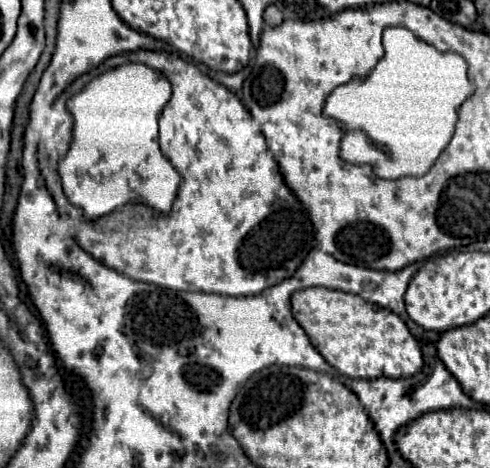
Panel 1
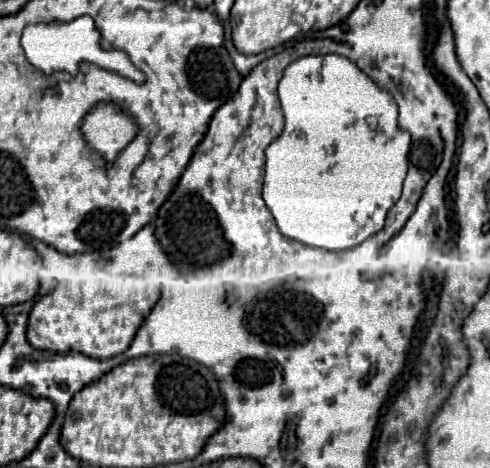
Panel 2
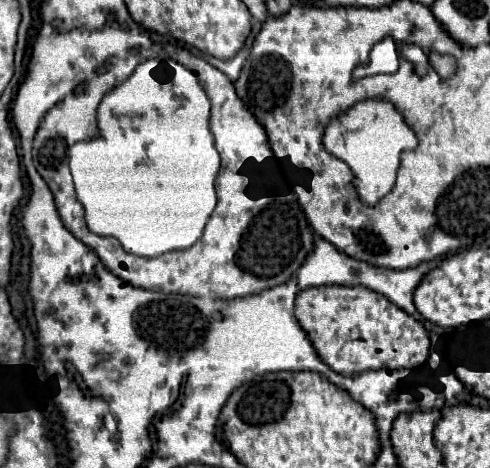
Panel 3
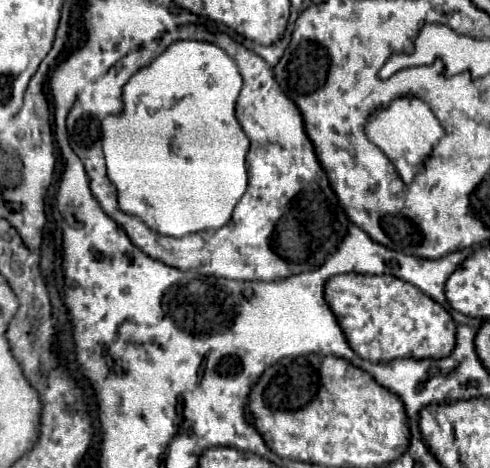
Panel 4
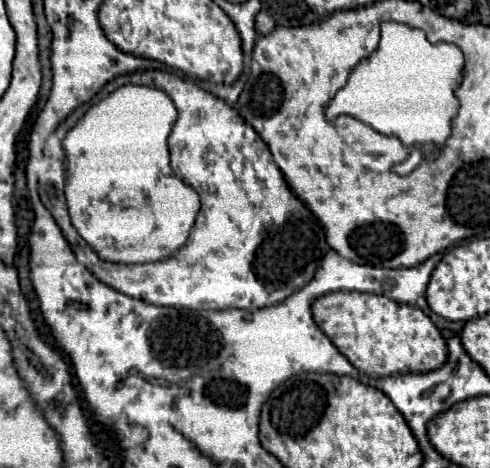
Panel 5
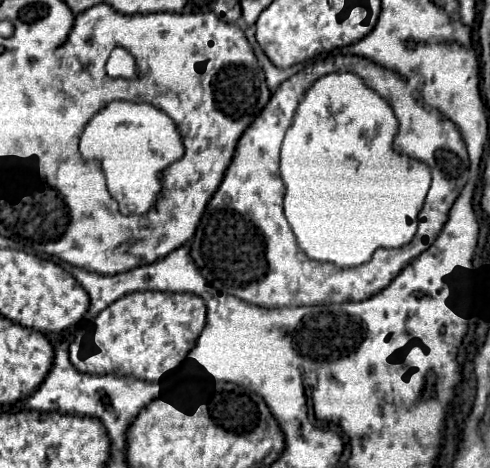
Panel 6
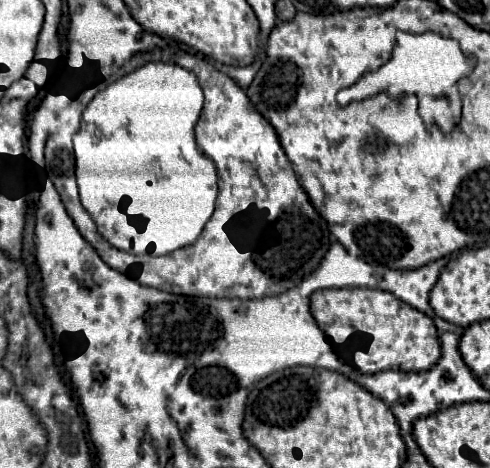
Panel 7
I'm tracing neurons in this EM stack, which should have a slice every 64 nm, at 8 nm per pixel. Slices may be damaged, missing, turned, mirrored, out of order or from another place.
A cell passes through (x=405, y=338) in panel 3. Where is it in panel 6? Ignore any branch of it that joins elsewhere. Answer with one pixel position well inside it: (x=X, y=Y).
(x=145, y=335)

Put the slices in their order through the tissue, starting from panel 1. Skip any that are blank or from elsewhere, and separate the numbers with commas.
1, 5, 7, 2, 4, 3, 6

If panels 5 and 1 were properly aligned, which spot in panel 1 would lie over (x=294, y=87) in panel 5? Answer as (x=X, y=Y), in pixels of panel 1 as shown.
(x=294, y=79)

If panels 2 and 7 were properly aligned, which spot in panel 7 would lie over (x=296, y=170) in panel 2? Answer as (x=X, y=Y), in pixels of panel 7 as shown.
(x=184, y=178)

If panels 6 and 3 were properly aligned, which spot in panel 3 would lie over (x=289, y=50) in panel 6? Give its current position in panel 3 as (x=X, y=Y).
(x=214, y=40)

